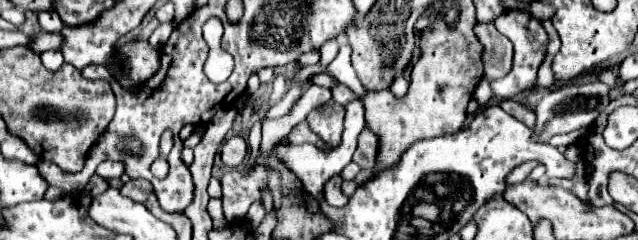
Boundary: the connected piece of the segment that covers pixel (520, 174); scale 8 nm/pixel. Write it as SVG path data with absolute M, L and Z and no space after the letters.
M528 161L528 163L522 163L516 171L512 171L512 175L508 175L508 183L512 185L512 183L518 183L518 181L524 181L528 175L530 175L530 171L538 165L540 161Z

